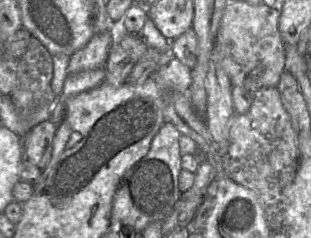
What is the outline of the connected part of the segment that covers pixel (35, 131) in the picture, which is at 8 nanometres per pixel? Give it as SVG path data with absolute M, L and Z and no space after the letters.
M51 119L46 120L35 126L23 138L25 158L29 159L41 170L45 169L51 159L57 128L58 126Z

